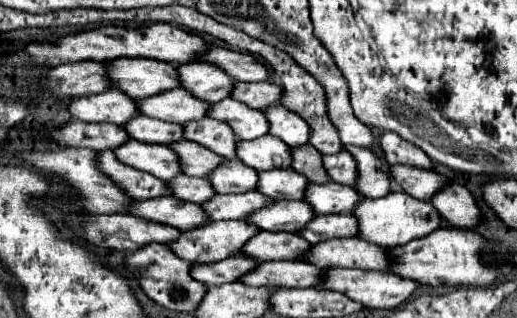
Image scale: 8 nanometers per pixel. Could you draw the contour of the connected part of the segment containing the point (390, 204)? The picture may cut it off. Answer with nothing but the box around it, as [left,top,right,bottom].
[352,192,442,248]

